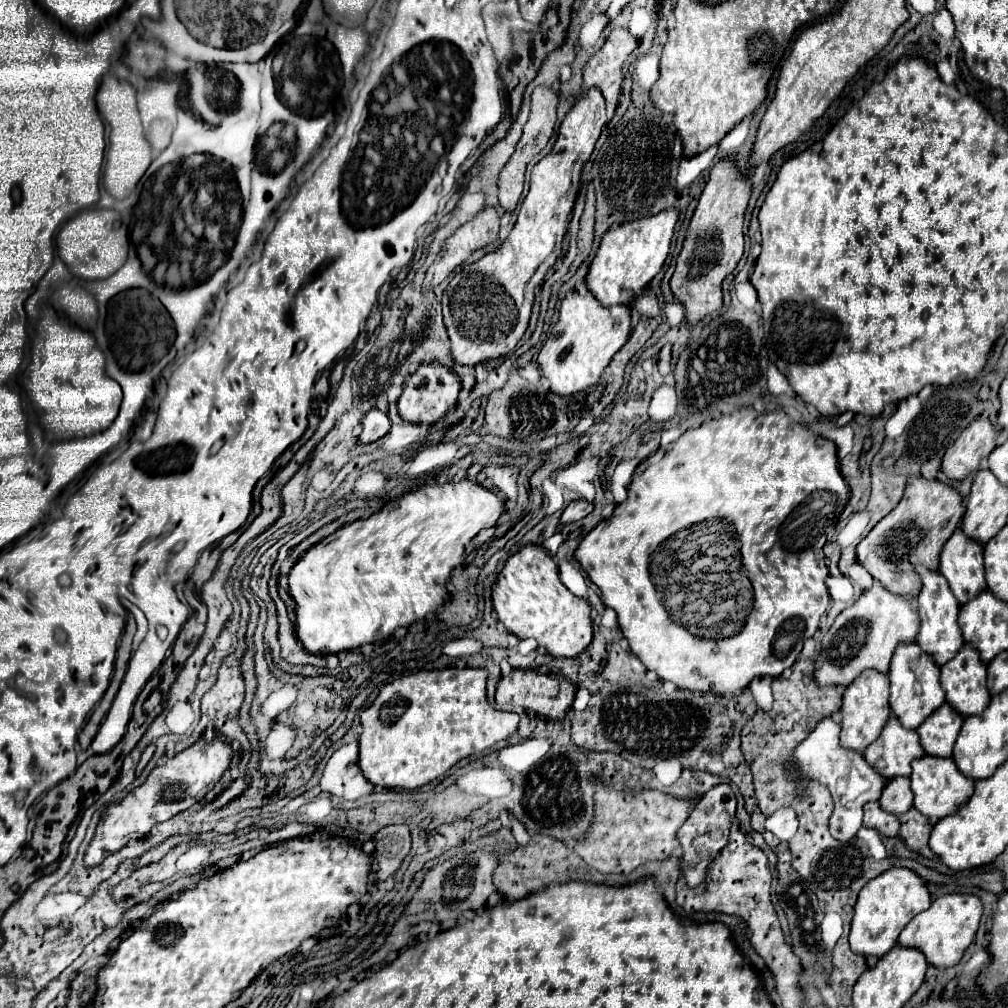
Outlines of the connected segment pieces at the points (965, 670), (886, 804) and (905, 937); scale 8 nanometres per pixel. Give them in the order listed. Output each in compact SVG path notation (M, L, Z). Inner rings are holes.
M961 647L959 653L947 661L945 665L941 665L941 687L947 693L947 703L959 711L961 715L977 715L981 713L987 705L989 705L989 689L985 687L985 663L981 663L981 655L977 655L977 651L973 651L973 647Z
M893 777L887 781L881 799L881 807L893 815L905 813L913 805L913 791L909 789L909 777Z
M947 893L937 897L929 909L915 915L899 935L899 945L903 947L919 947L927 961L935 967L953 967L961 961L965 949L973 943L975 931L979 927L983 907L977 895L961 895Z

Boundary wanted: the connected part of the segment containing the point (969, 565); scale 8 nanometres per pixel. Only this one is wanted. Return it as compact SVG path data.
M961 525L941 551L939 571L947 577L959 605L971 601L987 587L983 571L983 547L981 543L969 543L969 537L961 531Z

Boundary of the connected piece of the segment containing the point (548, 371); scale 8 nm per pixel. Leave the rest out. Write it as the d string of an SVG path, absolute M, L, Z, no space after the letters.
M571 291L565 295L559 307L559 321L551 327L547 341L543 343L537 363L541 375L549 381L549 389L555 395L573 395L595 385L609 365L611 357L623 347L631 331L629 307L601 307L591 293Z

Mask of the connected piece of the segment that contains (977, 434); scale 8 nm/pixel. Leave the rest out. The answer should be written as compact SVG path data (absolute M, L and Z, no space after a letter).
M977 417L965 431L959 435L959 439L947 449L943 457L943 473L949 479L965 479L967 475L979 471L981 461L989 457L989 453L995 449L997 431L991 425L987 417Z

